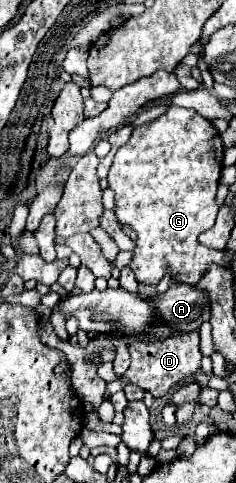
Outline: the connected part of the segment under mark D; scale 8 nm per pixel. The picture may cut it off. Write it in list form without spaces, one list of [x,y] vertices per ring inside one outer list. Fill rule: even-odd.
[[[198,330],[176,334],[176,336],[164,338],[164,340],[156,340],[156,342],[134,342],[128,348],[130,348],[132,364],[126,370],[122,380],[107,383],[107,390],[122,390],[122,386],[125,386],[126,382],[132,382],[132,384],[140,386],[142,390],[148,390],[154,398],[158,398],[158,396],[164,396],[172,386],[176,386],[184,378],[192,376],[200,368],[200,360],[202,360]]]

